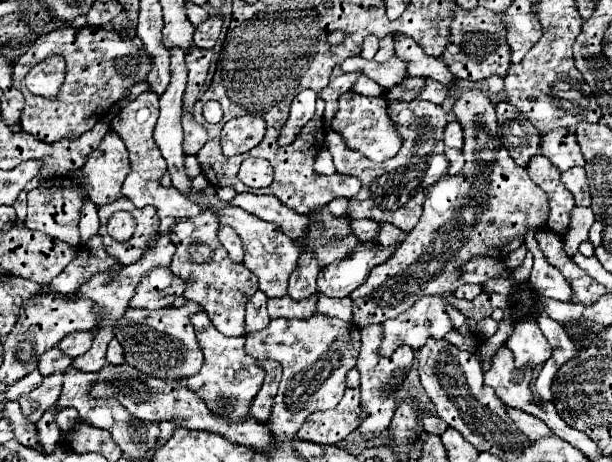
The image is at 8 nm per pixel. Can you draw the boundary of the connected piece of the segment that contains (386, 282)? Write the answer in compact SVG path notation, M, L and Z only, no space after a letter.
M464 89L452 111L464 129L462 153L466 165L458 175L444 175L430 185L418 225L398 245L394 255L374 267L368 281L350 293L354 303L352 321L358 327L394 319L426 295L446 297L456 307L460 299L450 293L450 287L460 277L464 263L472 257L504 259L524 243L530 229L540 229L548 223L548 195L532 183L526 169L514 165L510 153L502 147L490 99L482 91Z

